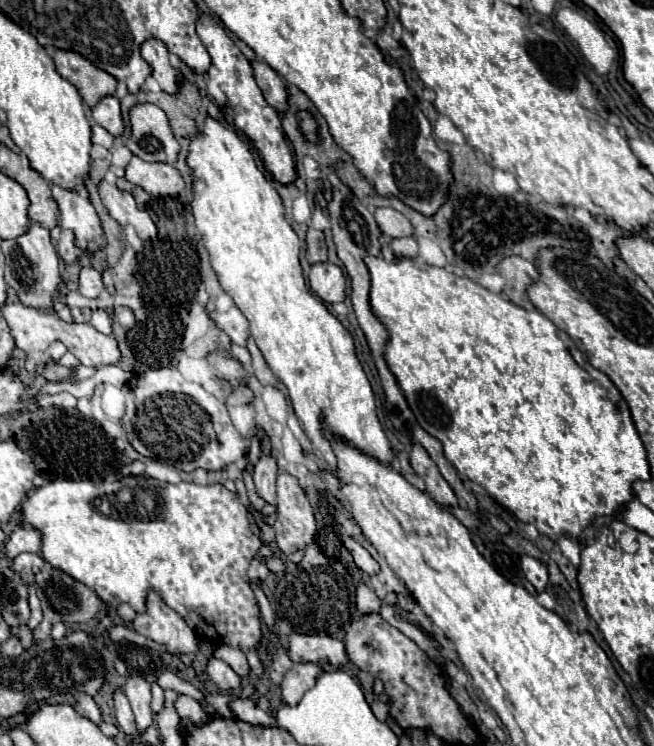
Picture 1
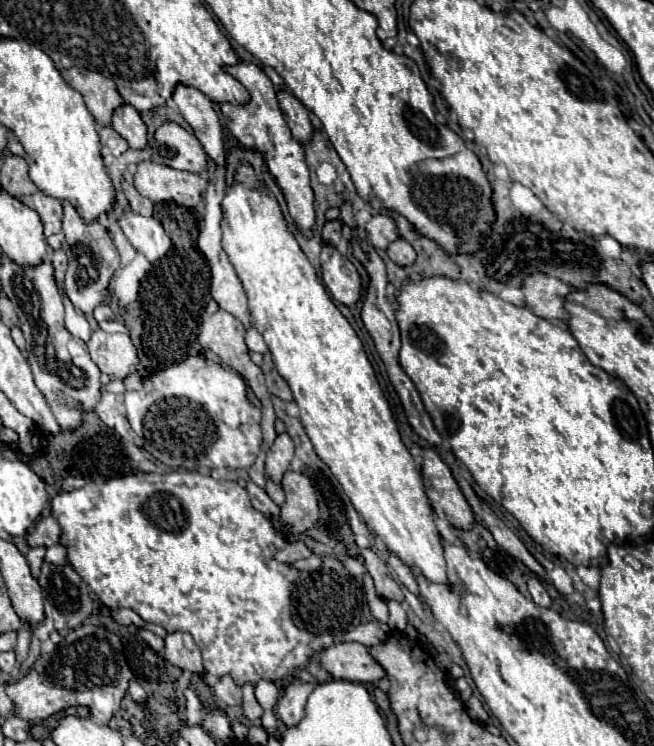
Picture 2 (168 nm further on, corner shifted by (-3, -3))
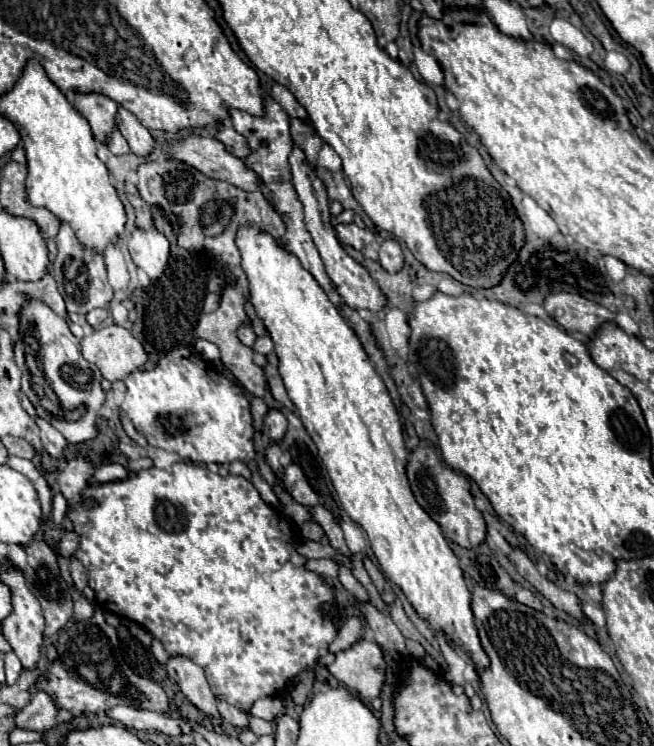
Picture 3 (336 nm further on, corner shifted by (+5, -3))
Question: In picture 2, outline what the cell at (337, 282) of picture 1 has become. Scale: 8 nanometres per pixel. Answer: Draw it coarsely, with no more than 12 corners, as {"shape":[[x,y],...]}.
{"shape":[[323,247],[321,275],[331,297],[355,305],[361,279],[337,249]]}

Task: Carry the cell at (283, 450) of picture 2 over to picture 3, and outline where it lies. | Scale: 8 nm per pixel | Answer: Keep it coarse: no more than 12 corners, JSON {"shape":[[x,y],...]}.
{"shape":[[269,409],[263,429],[271,441],[287,431],[287,419],[279,409]]}

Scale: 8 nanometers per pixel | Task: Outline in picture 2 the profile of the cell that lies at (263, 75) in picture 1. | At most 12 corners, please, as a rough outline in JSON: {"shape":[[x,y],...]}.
{"shape":[[277,91],[277,101],[293,137],[309,141],[313,125],[307,107],[293,93]]}

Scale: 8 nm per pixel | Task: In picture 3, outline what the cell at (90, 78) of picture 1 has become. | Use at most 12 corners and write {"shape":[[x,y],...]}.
{"shape":[[75,95],[73,105],[105,143],[117,129],[117,103],[105,95]]}

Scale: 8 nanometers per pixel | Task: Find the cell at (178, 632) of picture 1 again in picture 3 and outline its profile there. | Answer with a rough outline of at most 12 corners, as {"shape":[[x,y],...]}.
{"shape":[[185,657],[165,665],[181,693],[219,727],[217,699],[199,665]]}

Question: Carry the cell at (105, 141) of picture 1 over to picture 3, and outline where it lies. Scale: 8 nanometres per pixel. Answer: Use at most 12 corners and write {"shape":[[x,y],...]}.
{"shape":[[113,131],[107,147],[113,155],[129,153],[125,137]]}

